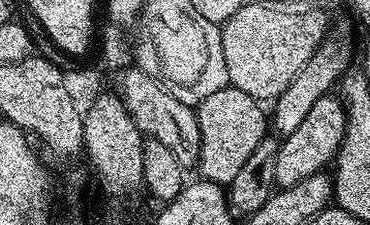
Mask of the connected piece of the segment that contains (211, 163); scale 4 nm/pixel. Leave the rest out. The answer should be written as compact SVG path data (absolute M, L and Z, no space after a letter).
M228 84L197 103L195 109L201 147L195 170L196 173L201 173L198 175L204 181L227 188L242 170L243 164L250 159L259 142L267 135L267 110L261 106L264 105L258 99L247 96L247 92L239 92L239 88Z

